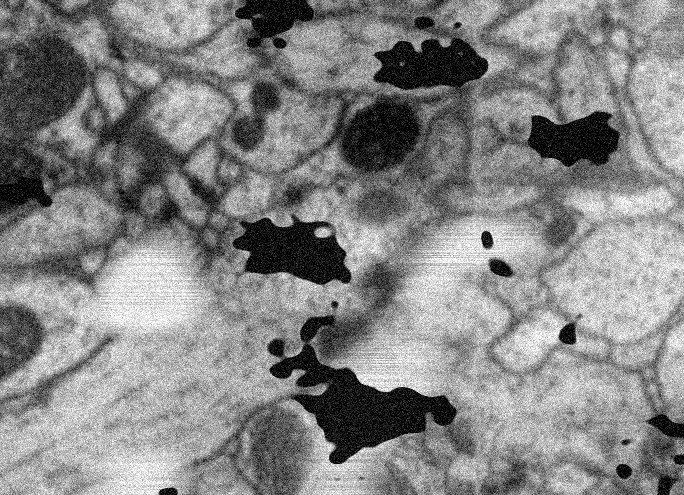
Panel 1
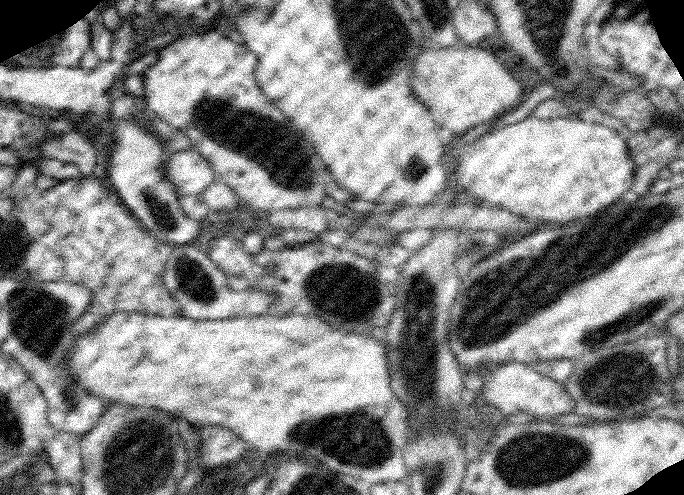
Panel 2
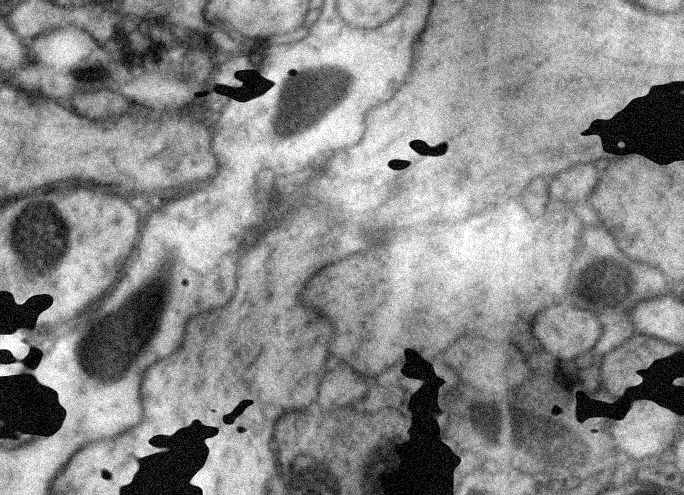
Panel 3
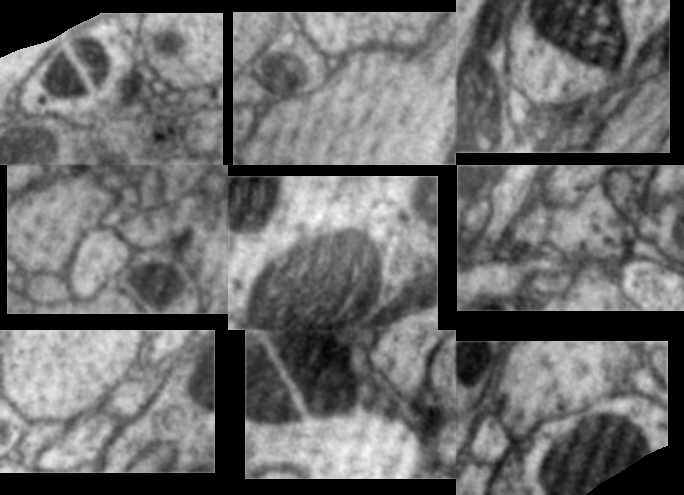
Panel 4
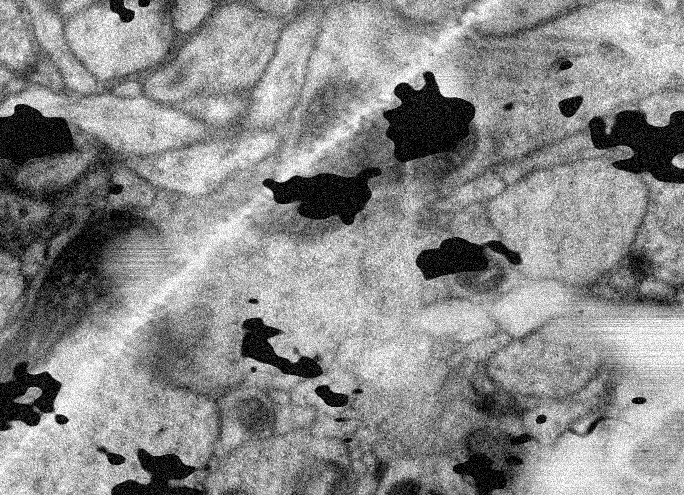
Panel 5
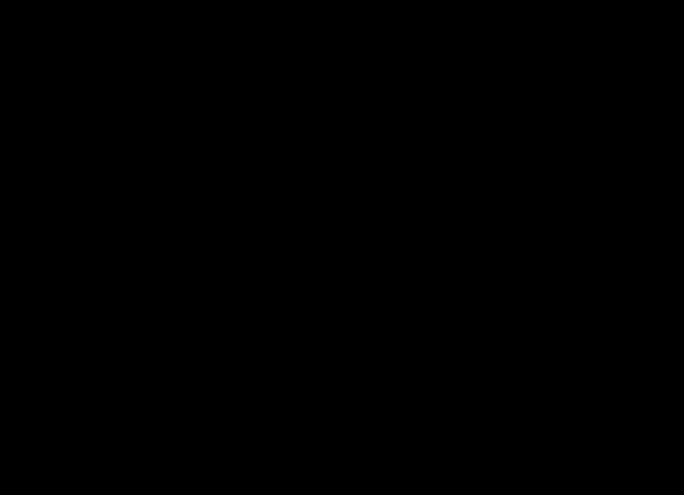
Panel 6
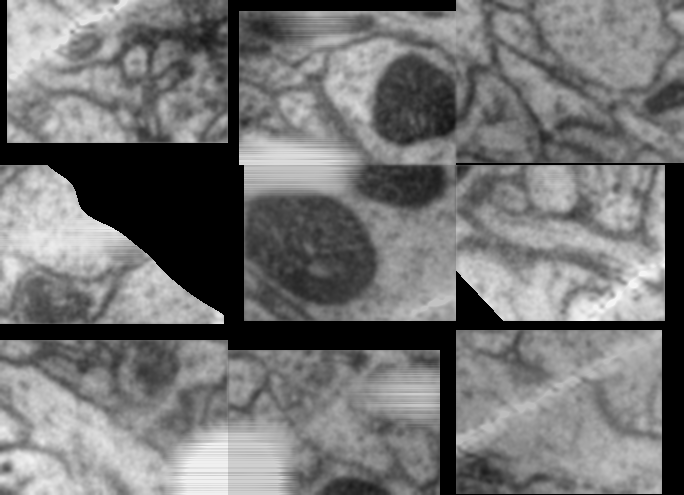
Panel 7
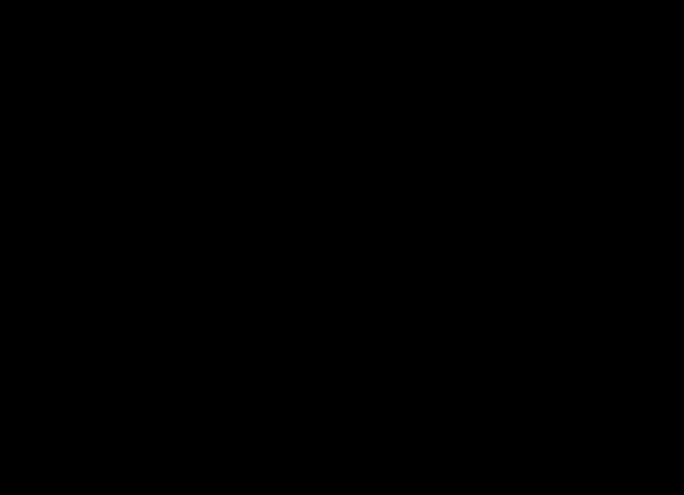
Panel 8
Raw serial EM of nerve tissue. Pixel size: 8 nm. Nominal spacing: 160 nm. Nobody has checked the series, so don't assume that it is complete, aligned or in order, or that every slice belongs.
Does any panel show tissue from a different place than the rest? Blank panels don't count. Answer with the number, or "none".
2

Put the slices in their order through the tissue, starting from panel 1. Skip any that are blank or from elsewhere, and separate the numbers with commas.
1, 7, 4, 5, 3

